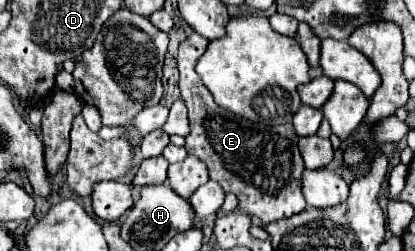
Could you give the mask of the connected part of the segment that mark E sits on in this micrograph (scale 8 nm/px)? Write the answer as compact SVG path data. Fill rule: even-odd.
M200 34L188 36L178 50L180 70L180 94L188 108L190 134L186 136L186 150L198 156L210 170L210 178L216 180L224 192L232 192L238 198L238 208L248 216L254 216L262 224L270 224L282 218L290 218L306 208L302 196L302 172L304 162L298 150L298 136L292 124L260 126L224 108L218 108L210 90L202 84L194 66L208 46L208 40Z

